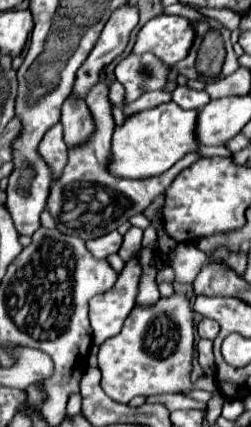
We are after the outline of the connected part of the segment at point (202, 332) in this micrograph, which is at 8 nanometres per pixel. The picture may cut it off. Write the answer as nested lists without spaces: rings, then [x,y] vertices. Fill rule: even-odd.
[[[201,319],[197,323],[197,333],[201,339],[215,339],[219,333],[219,323],[213,319]]]

